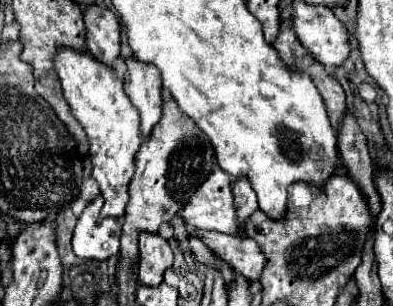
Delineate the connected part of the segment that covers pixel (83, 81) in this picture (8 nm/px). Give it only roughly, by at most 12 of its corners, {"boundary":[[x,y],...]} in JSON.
{"boundary":[[59,49],[55,69],[89,139],[103,217],[123,217],[139,111],[115,71]]}

